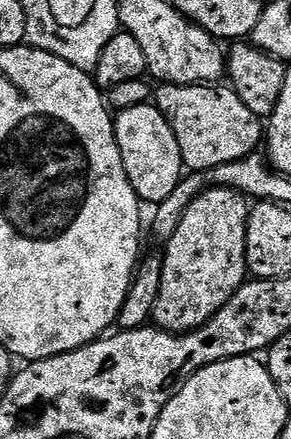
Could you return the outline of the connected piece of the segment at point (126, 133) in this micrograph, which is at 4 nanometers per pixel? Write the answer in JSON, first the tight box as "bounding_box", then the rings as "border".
{"bounding_box":[114,102,185,206],"border":[[[151,102],[118,113],[114,121],[117,146],[121,150],[121,162],[125,166],[125,174],[133,190],[144,205],[154,206],[165,202],[165,198],[169,198],[169,194],[177,190],[179,181],[185,175],[181,150],[177,146],[177,138],[173,134],[171,123]]]}

